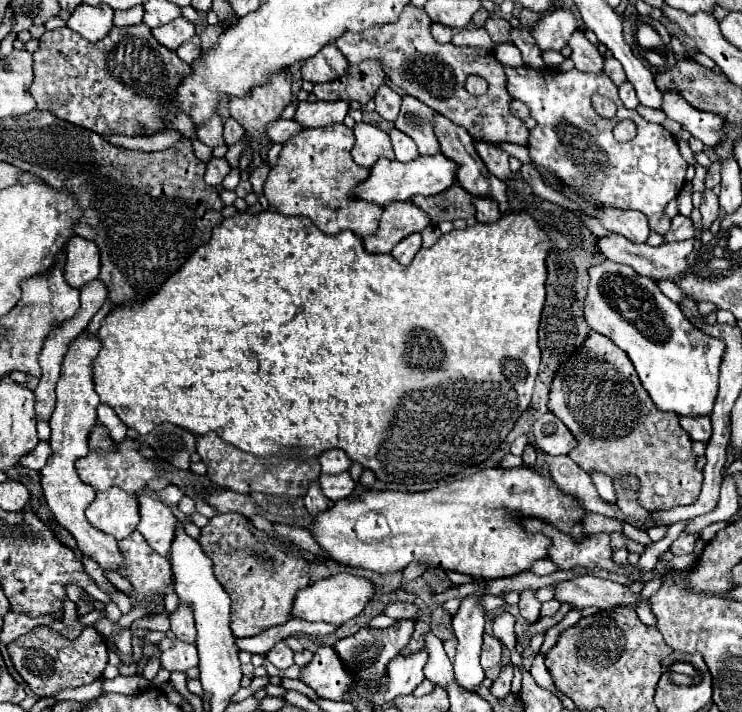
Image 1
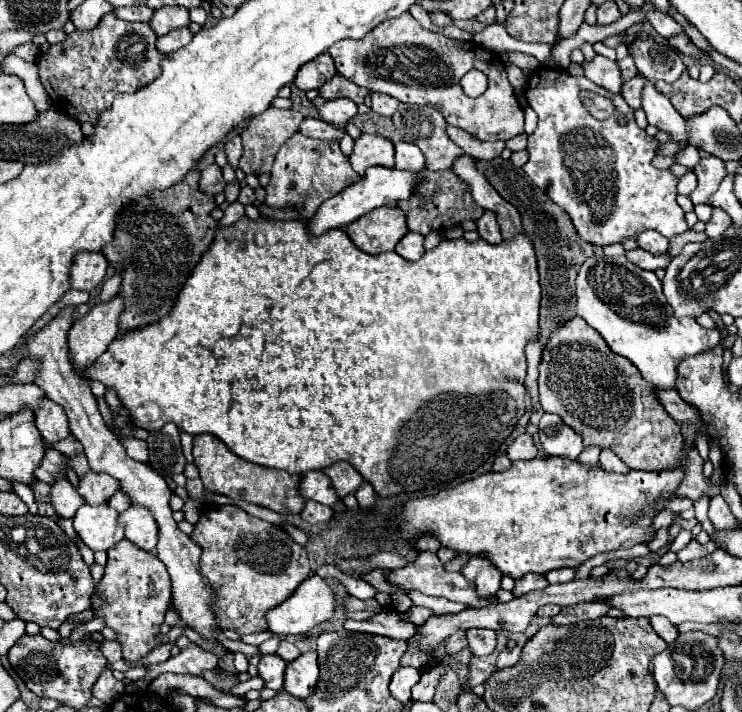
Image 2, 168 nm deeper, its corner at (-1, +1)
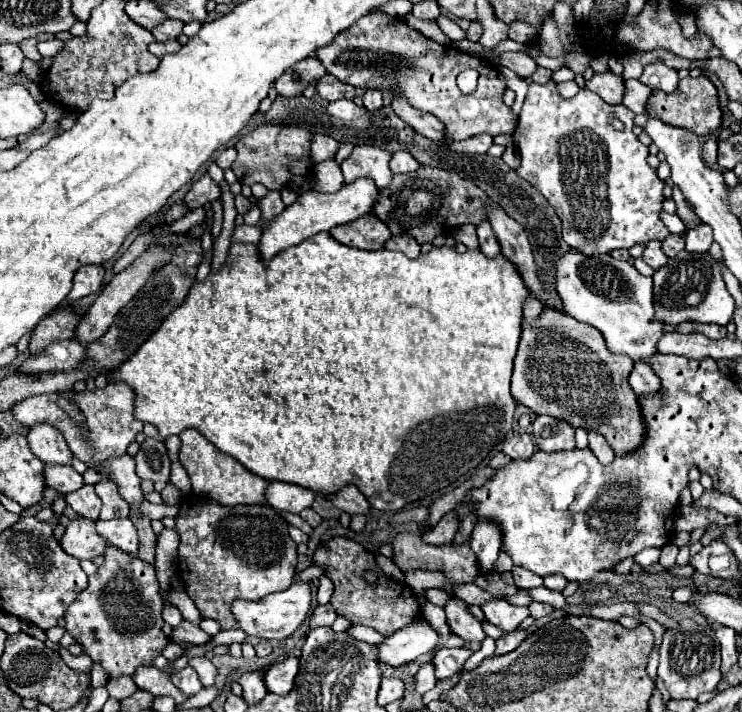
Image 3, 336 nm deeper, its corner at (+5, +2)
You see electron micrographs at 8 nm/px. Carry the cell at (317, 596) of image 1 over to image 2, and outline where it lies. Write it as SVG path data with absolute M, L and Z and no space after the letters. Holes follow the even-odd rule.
M310 575L308 579L304 579L298 589L278 607L274 607L272 611L268 611L266 619L268 619L268 629L276 635L300 635L300 633L308 633L310 629L314 629L318 623L328 621L338 607L338 599L332 591L332 587L326 583L326 579L318 577L318 575Z

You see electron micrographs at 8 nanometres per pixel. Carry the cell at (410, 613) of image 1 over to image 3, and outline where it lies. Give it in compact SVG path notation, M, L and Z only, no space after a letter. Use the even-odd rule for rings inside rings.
M330 604L324 606L316 606L308 618L308 626L316 628L316 626L332 626L332 622L336 620L336 612Z

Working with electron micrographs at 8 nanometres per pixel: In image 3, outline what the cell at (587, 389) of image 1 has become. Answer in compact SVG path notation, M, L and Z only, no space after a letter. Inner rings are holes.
M544 306L542 314L534 322L522 320L520 344L514 358L512 398L518 404L530 408L534 414L548 414L558 420L566 420L574 428L598 430L616 454L626 454L638 448L644 440L644 422L638 408L638 396L634 394L634 390L630 390L628 384L628 374L632 372L632 368L634 362L630 362L630 358L622 358L606 350L606 342L602 342L602 334L598 334L598 330L580 324L564 312Z

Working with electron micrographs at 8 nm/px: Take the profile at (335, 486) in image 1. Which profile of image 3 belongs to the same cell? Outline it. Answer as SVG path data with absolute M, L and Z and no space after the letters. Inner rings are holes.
M270 482L266 488L266 500L276 510L288 510L294 514L300 514L302 508L308 508L314 502L316 494L308 488L286 482Z

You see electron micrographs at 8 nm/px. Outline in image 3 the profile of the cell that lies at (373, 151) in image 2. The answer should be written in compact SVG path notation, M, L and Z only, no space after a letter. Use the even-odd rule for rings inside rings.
M356 146L352 154L340 164L344 174L344 184L354 182L356 178L370 178L378 186L378 190L384 190L392 182L390 162L392 154L378 148L378 146Z

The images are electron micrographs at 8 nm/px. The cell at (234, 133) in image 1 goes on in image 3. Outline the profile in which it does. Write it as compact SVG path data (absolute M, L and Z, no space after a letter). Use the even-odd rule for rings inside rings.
M226 148L226 150L222 150L222 152L214 158L214 162L216 162L222 170L230 168L234 160L236 160L236 148Z

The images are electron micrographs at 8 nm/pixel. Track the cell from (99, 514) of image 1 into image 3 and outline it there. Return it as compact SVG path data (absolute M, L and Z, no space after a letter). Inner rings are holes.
M76 518L66 526L64 536L60 538L60 546L66 554L78 560L94 560L104 554L106 540L96 534L94 522L88 518Z

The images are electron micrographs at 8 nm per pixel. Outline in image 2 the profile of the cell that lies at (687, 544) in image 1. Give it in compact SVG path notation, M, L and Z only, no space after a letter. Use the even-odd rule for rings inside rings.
M694 539L694 541L690 541L684 549L676 551L676 557L678 557L678 561L686 563L686 561L692 561L692 559L700 559L700 557L704 557L704 555L710 555L714 549L716 549L714 541L708 541L706 545L700 545L700 543Z

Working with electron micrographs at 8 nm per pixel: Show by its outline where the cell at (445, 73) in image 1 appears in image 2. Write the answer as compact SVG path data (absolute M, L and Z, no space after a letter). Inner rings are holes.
M408 11L400 15L400 19L380 23L380 27L370 31L364 39L342 39L340 43L334 43L328 53L332 55L338 73L352 83L370 91L392 95L402 103L434 107L444 115L448 125L460 127L480 141L508 141L514 135L524 133L524 111L508 83L500 55L478 43L454 41L440 33L422 29ZM470 69L480 69L488 75L488 89L476 99L466 97L460 87L460 79Z

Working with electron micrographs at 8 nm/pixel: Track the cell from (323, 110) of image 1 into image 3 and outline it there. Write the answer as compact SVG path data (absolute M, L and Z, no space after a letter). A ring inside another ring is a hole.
M334 100L328 104L328 112L342 120L356 120L362 114L366 114L366 108L356 106L352 100Z

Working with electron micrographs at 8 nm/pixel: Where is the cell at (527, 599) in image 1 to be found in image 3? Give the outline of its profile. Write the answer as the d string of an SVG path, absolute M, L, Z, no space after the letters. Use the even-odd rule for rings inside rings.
M514 566L512 568L512 574L514 574L514 580L516 580L516 586L518 588L524 588L524 590L538 588L538 586L544 584L544 580L540 576L536 576L534 572L530 572L530 570L522 568L522 566Z

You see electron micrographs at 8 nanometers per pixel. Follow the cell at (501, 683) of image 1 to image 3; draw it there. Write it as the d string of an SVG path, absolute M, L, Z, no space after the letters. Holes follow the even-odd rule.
M516 630L516 632L506 632L502 634L504 638L498 638L496 640L496 654L506 654L506 652L512 652L518 648L518 644L522 644L522 640L528 636L526 630Z

